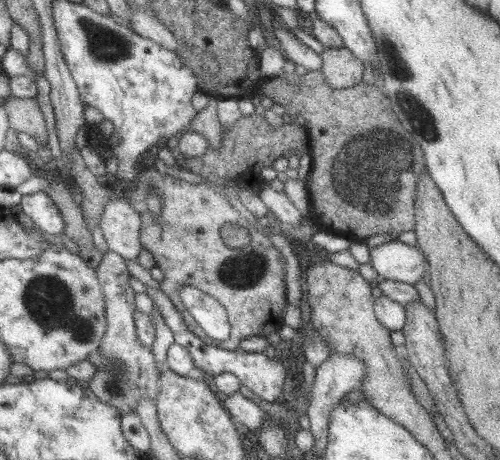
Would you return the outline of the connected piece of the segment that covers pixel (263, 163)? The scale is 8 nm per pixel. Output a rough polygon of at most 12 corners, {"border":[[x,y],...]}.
{"border":[[264,116],[223,125],[219,149],[176,157],[237,197],[266,184],[260,171],[286,153]]}

